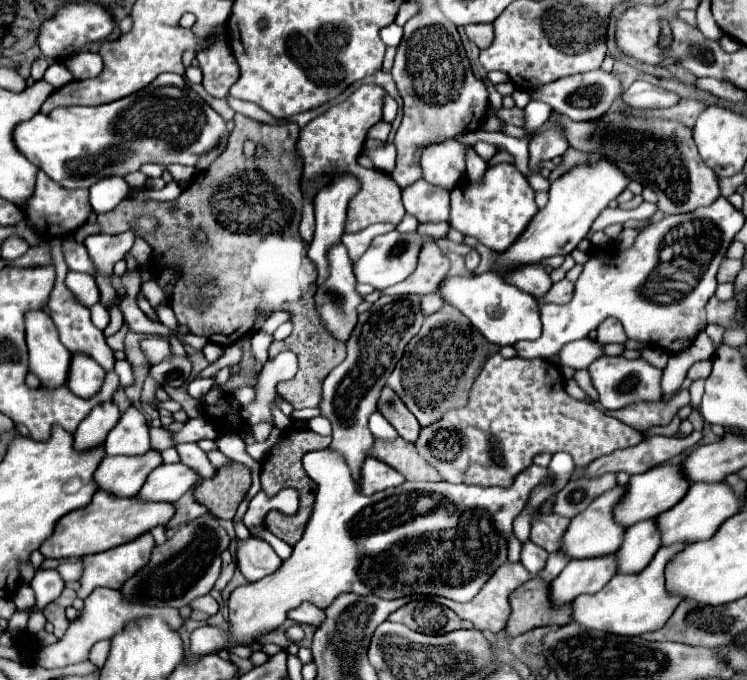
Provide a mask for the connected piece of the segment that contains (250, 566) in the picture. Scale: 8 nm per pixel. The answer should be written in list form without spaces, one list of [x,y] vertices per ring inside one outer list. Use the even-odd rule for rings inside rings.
[[[250,537],[246,541],[238,541],[238,569],[248,581],[258,581],[262,577],[268,577],[280,565],[282,559],[264,539]]]

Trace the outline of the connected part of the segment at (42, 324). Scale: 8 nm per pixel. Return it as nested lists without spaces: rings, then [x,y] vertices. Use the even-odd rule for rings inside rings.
[[[44,311],[26,313],[28,373],[40,379],[40,387],[56,389],[66,385],[70,359],[68,349],[56,335],[56,325]]]

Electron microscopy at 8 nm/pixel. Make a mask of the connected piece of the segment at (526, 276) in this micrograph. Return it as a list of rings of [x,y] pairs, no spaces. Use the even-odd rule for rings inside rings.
[[[540,265],[518,267],[512,273],[508,273],[504,277],[504,281],[520,287],[524,293],[528,293],[528,295],[532,295],[536,299],[542,299],[550,291],[550,287],[552,287],[550,275]]]

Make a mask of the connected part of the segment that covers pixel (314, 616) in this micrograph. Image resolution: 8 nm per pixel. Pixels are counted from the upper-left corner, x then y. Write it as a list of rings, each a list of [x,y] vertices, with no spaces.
[[[302,603],[296,611],[290,611],[288,613],[288,619],[296,621],[300,625],[302,623],[308,623],[312,627],[320,627],[320,623],[326,619],[326,615],[324,615],[324,609],[312,605],[312,603]]]

